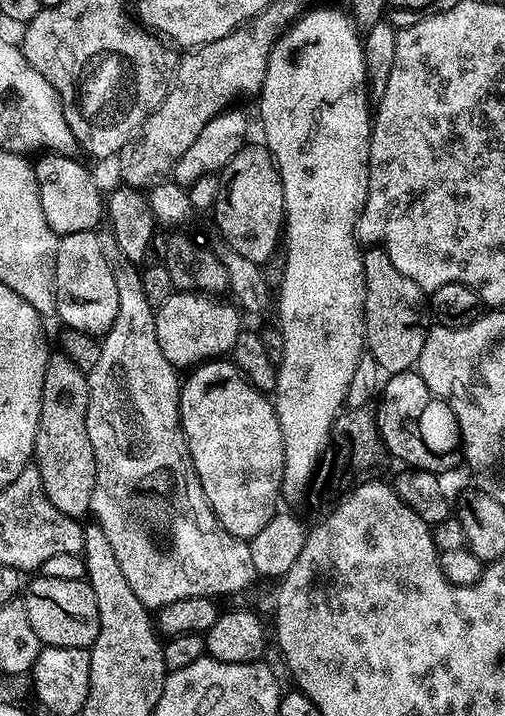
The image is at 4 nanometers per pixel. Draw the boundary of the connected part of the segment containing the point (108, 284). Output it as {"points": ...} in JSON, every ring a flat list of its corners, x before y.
{"points":[[95,231,66,233,60,236,56,255,56,316,61,320,61,325,93,334,107,332,114,318,118,318,118,286,114,286,112,267]]}

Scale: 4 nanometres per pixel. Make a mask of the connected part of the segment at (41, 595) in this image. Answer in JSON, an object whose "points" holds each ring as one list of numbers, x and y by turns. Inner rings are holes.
{"points":[[43,574,33,575,31,579,23,589,22,599,26,606,26,618,30,618,30,627,34,630,34,634,38,634,41,645,49,648,91,649,92,643,98,638,100,623,98,622,98,598,94,598,94,590,87,579,50,578]]}

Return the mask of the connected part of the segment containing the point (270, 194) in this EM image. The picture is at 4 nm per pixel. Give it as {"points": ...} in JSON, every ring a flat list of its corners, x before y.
{"points":[[259,143,251,144,240,148,219,173,220,189,214,215,222,239,238,250,242,258,250,258,250,262,263,266,282,240,284,187,272,153]]}

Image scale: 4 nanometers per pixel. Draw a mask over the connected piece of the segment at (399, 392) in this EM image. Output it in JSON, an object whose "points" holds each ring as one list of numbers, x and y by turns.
{"points":[[409,370,391,373,383,381,382,391,378,396,379,402,380,408,375,409,376,425,380,436,384,439,384,445,388,447,389,453,395,459,397,456,398,459,405,460,408,463,405,465,411,466,413,469,424,469,435,474,443,474,442,472,447,468,455,466,454,457,443,456,438,449,431,448,424,441,424,436,428,436,432,432,432,424,436,428,452,430,456,428,456,418,446,411,443,403,434,402,432,391,428,389,426,382,422,382,419,372]]}

